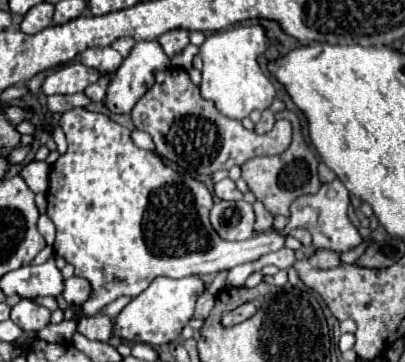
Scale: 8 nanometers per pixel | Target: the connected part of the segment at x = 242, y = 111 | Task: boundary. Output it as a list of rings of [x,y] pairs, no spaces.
[[[237,24],[229,30],[213,32],[201,44],[201,58],[203,61],[201,96],[213,100],[217,110],[229,118],[243,120],[253,110],[265,110],[271,106],[275,98],[275,88],[271,80],[263,74],[259,66],[259,56],[273,44],[267,36],[267,28],[253,24],[243,26]]]

